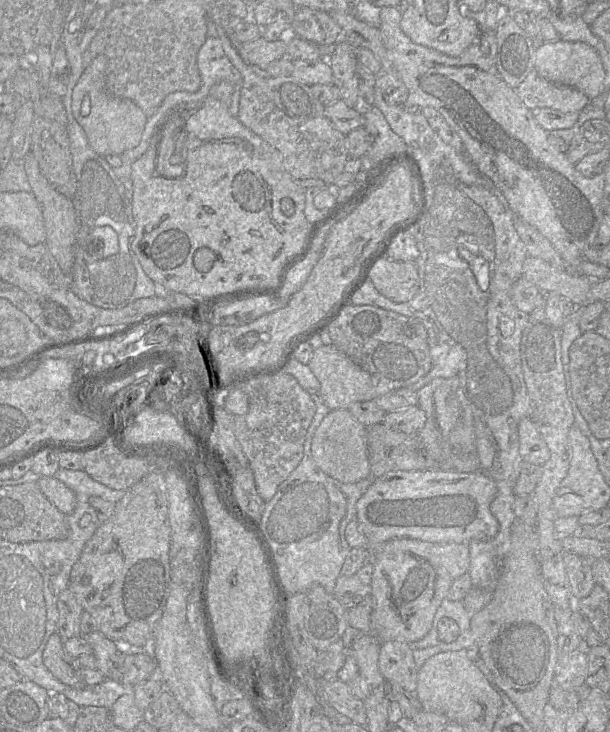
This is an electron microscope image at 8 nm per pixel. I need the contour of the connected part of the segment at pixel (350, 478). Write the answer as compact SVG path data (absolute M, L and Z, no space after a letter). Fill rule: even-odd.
M348 409L330 411L321 421L312 439L311 454L315 464L327 476L342 483L356 483L371 477L367 431Z

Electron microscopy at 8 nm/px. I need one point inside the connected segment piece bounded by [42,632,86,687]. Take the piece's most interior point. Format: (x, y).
(66, 669)

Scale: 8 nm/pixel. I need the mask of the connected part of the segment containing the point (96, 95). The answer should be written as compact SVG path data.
M98 55L86 66L72 90L71 109L96 153L102 156L121 155L140 144L148 116L132 100L117 98L109 93L105 81L106 68L105 55Z

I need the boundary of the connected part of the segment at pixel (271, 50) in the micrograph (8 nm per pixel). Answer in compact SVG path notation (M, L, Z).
M260 36L241 44L241 56L248 65L256 65L266 70L271 62L287 56L286 40L268 41Z

